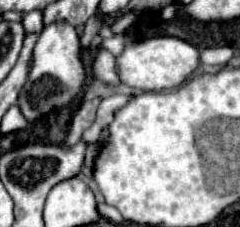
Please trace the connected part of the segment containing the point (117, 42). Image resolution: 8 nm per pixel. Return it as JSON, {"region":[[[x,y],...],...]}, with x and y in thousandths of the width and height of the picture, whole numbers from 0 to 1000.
{"region":[[[500,145],[500,154],[467,154],[458,172],[433,172],[433,181],[425,181],[425,216],[458,225],[458,233],[475,233],[475,242],[500,242],[500,233],[517,225],[517,207],[525,207],[525,172],[517,172],[508,145]]]}

